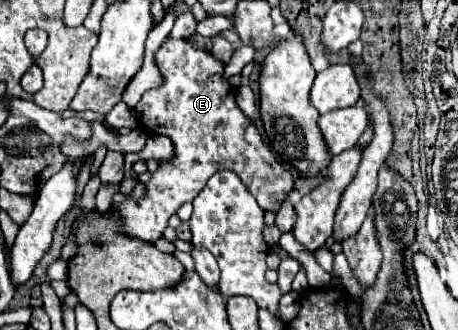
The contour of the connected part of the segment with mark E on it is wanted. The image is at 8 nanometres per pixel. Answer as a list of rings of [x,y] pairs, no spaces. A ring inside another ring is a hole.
[[[175,38],[163,40],[155,54],[155,64],[161,70],[165,84],[141,96],[135,106],[135,116],[145,134],[167,136],[173,142],[173,156],[171,160],[159,162],[159,168],[145,184],[147,192],[141,200],[115,204],[115,214],[121,220],[121,234],[155,242],[163,236],[169,216],[173,216],[185,202],[191,202],[219,170],[235,172],[255,196],[257,204],[275,214],[293,190],[293,176],[265,146],[253,120],[249,120],[235,104],[235,90],[223,80],[225,64],[191,42]],[[241,150],[243,156],[247,150],[247,160],[241,160]]]

